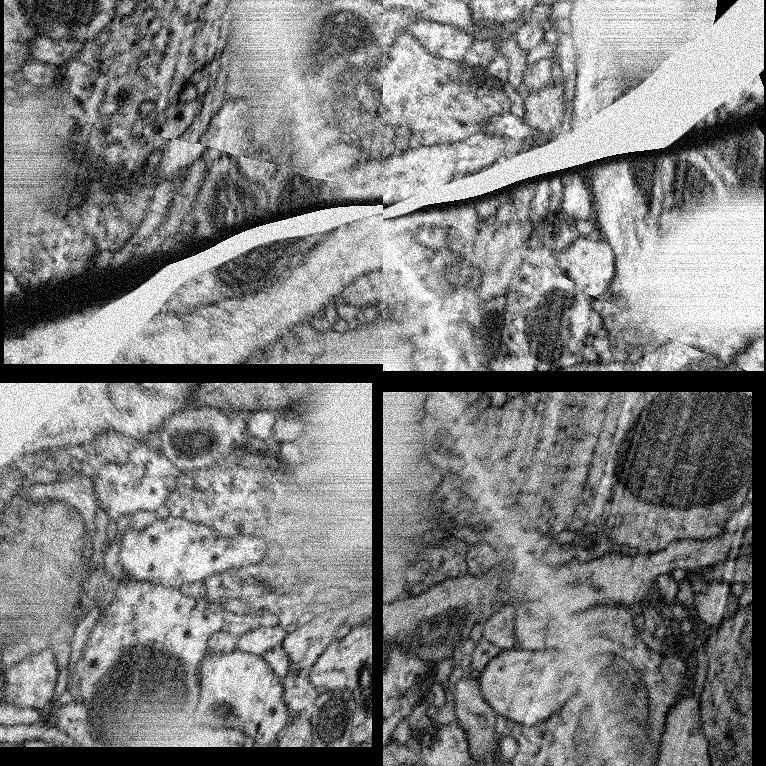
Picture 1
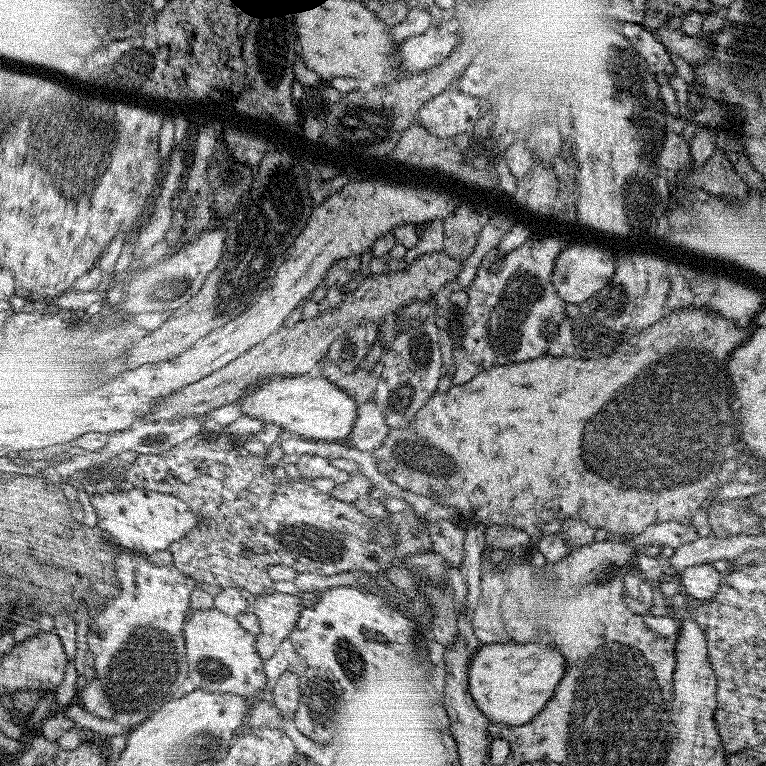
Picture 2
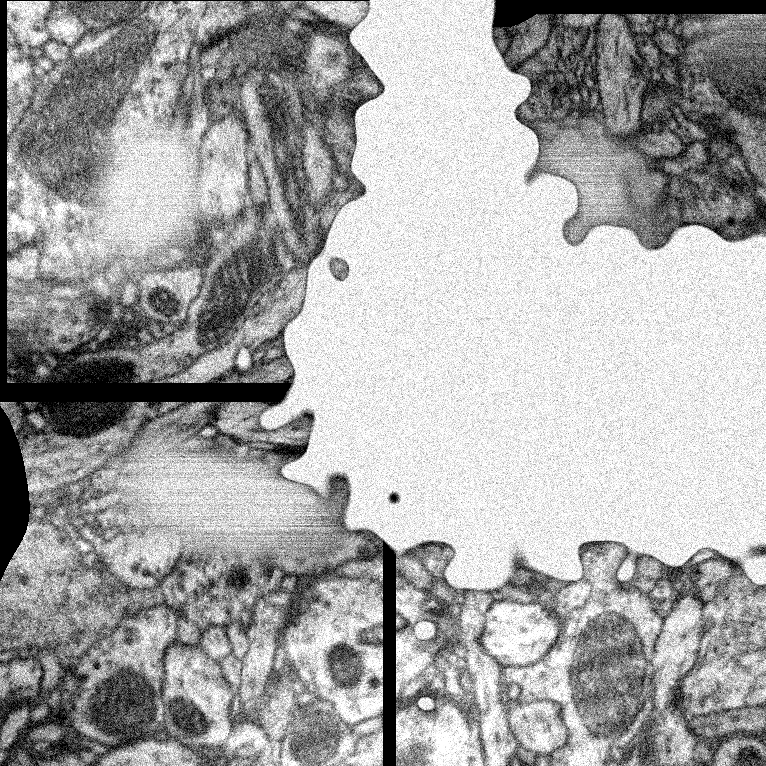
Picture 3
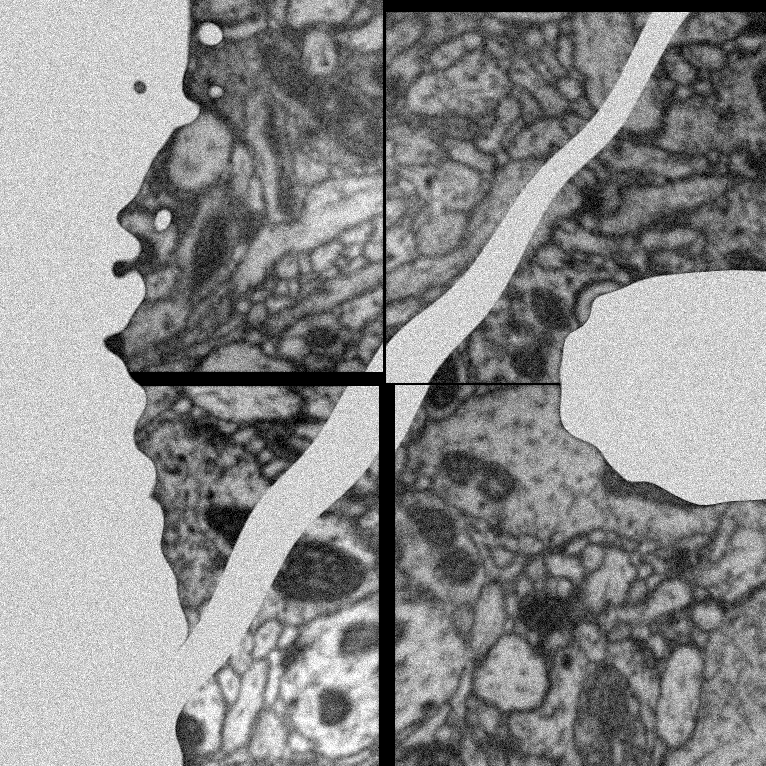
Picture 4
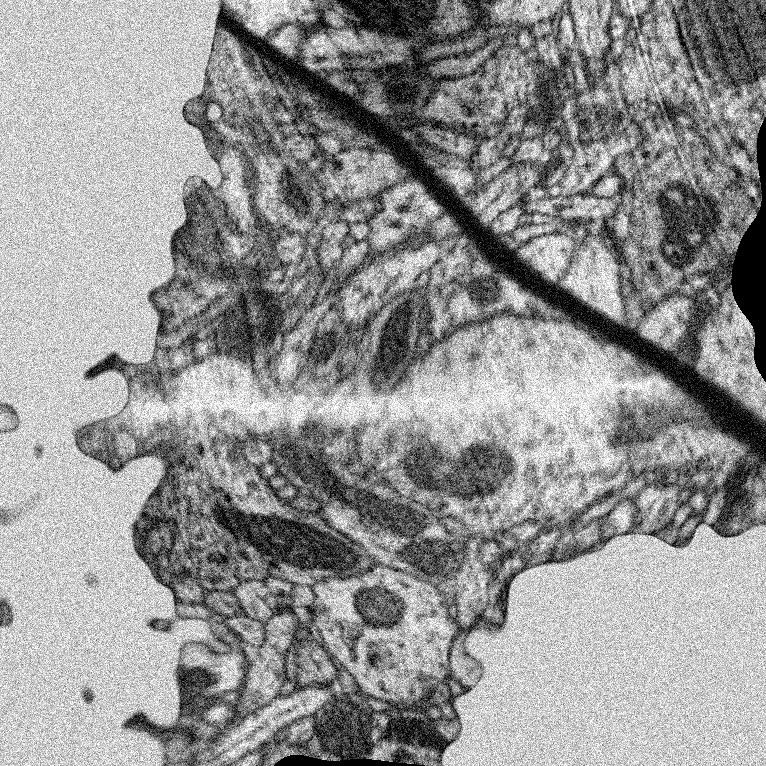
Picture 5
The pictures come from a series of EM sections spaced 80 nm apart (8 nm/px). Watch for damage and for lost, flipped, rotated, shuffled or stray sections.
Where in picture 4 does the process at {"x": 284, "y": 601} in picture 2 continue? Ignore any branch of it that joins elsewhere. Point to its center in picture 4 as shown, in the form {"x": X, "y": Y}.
{"x": 236, "y": 731}

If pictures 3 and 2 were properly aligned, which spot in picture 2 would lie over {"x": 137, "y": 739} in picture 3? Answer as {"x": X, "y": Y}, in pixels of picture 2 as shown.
{"x": 158, "y": 705}

